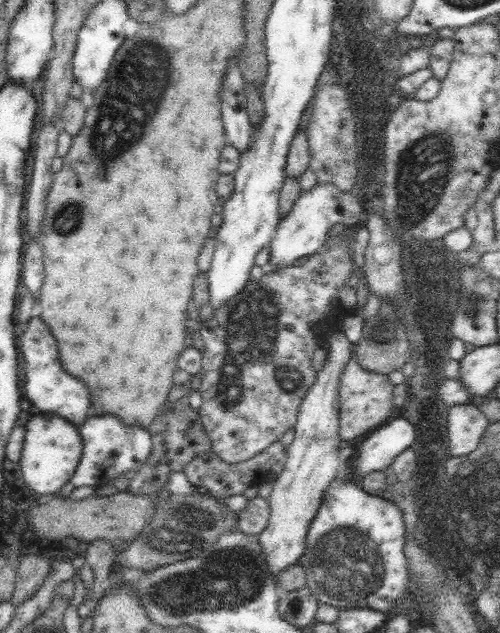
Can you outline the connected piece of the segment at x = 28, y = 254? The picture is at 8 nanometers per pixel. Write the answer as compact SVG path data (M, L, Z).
M41 240L25 243L21 259L22 278L25 286L30 290L34 299L39 299L39 289L43 283L43 253L41 253Z

